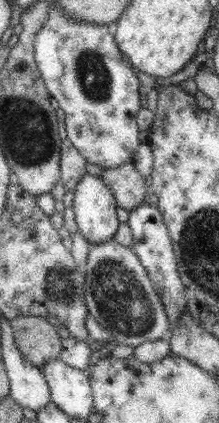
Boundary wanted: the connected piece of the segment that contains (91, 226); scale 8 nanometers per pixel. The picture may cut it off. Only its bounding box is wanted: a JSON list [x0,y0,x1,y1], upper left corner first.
[72,173,120,244]

